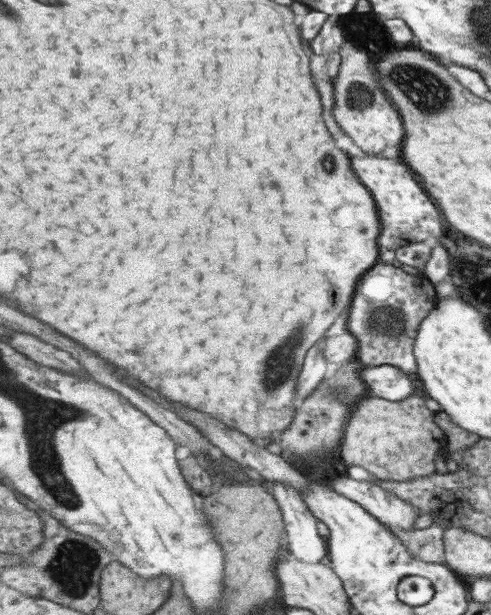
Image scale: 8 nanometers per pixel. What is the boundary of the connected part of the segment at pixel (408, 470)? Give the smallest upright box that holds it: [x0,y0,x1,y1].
[339,395,445,482]

